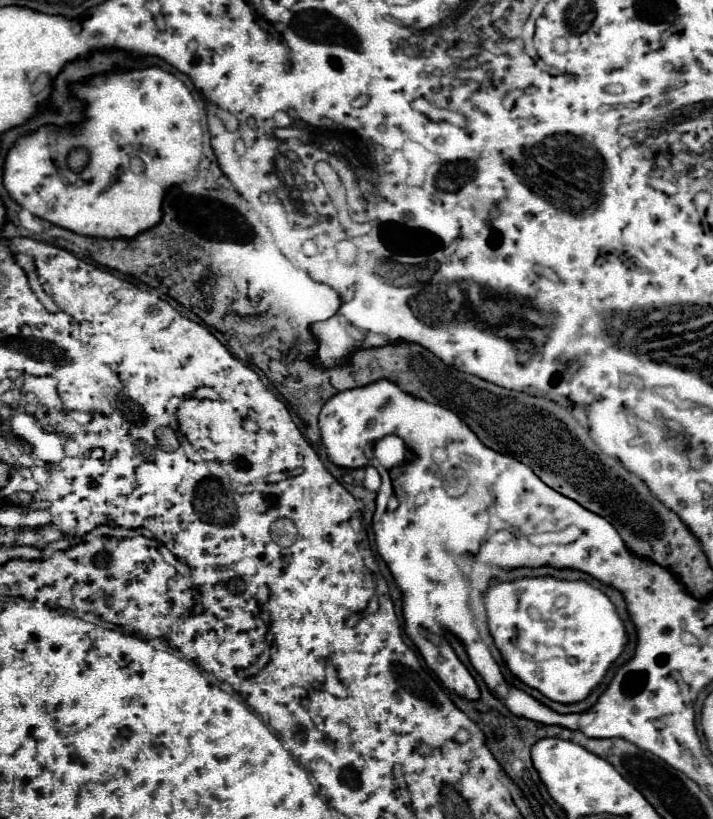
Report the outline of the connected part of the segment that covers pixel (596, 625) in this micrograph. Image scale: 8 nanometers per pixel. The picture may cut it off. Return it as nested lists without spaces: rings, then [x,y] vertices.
[[[553,577],[519,579],[513,583],[491,581],[485,607],[489,631],[511,673],[525,685],[539,689],[545,697],[559,703],[577,703],[585,699],[589,691],[601,683],[609,665],[621,655],[627,643],[625,627],[609,597],[585,581],[559,581]]]

